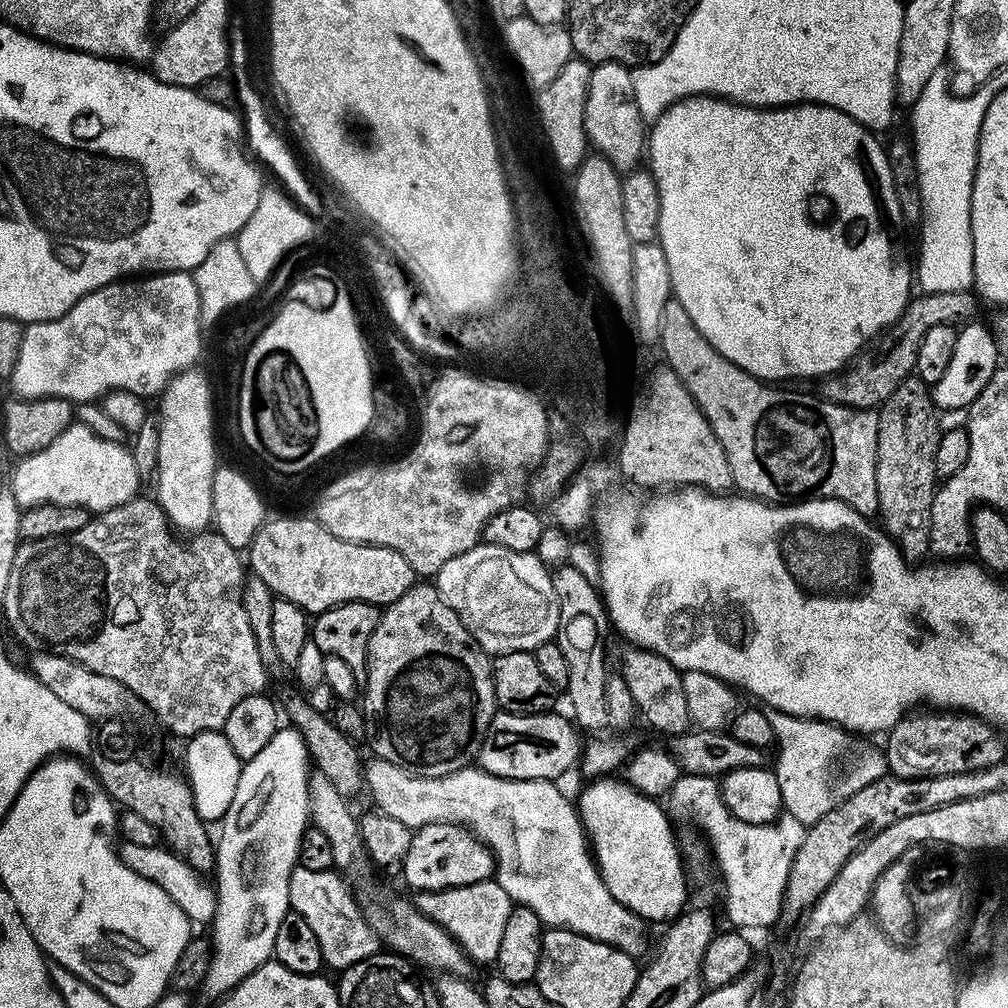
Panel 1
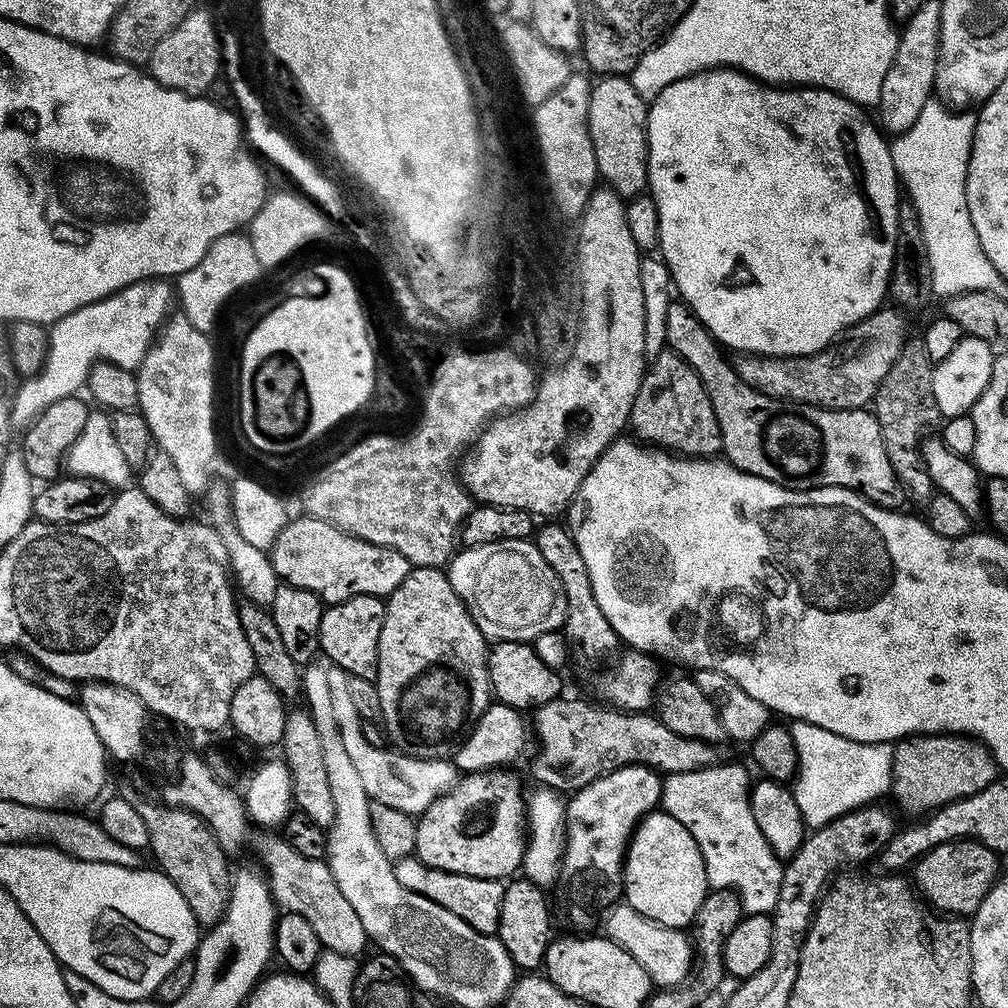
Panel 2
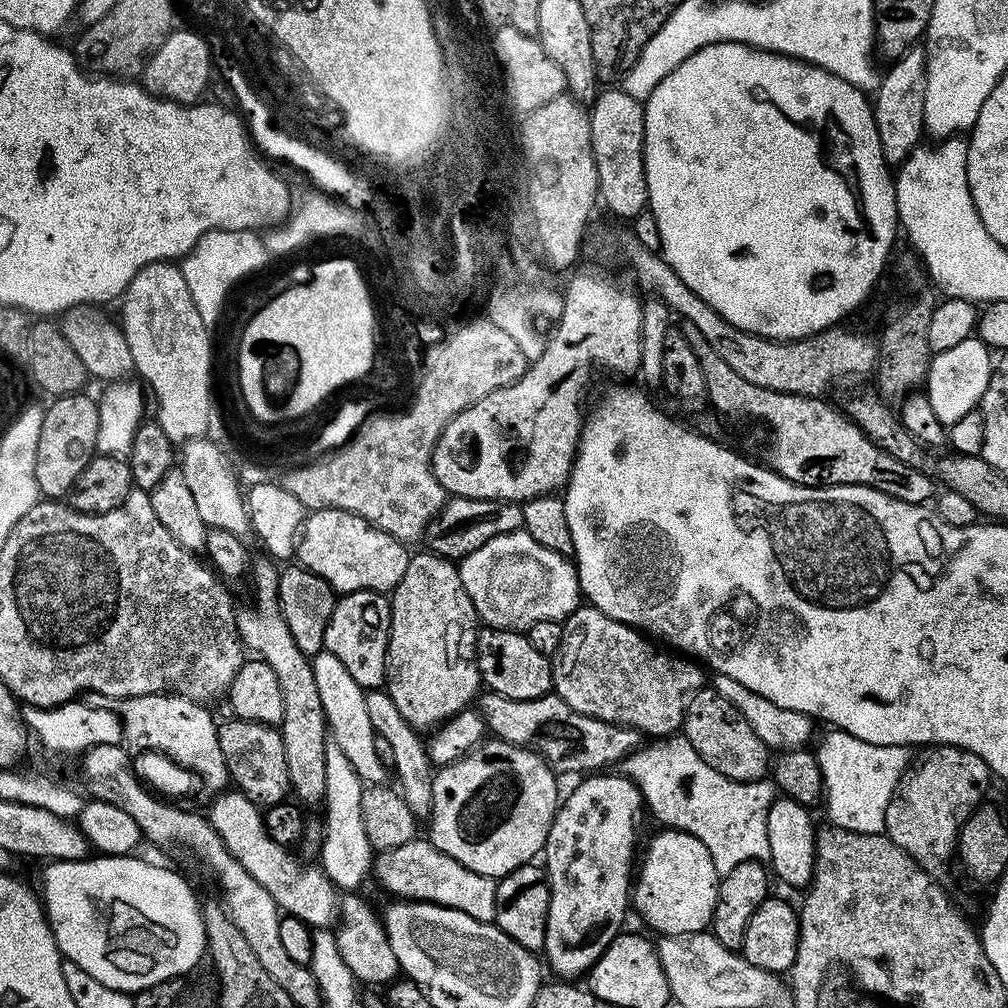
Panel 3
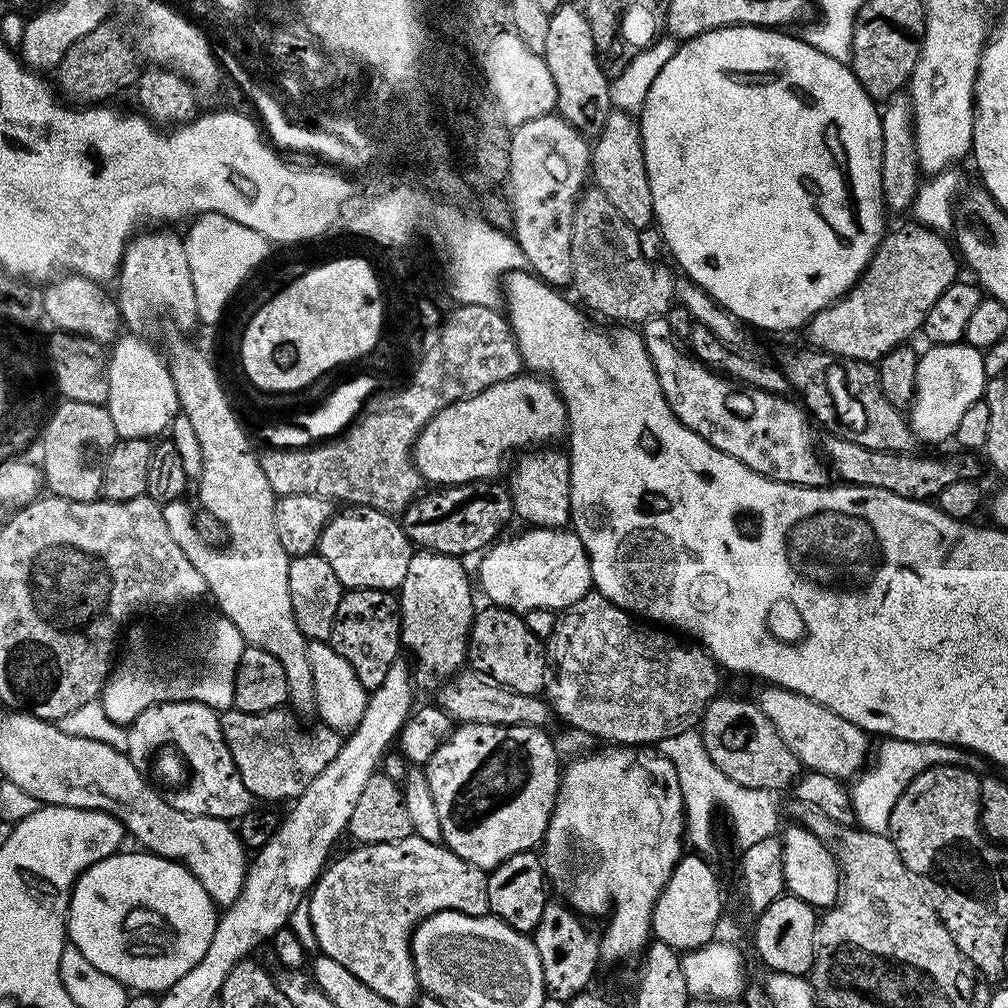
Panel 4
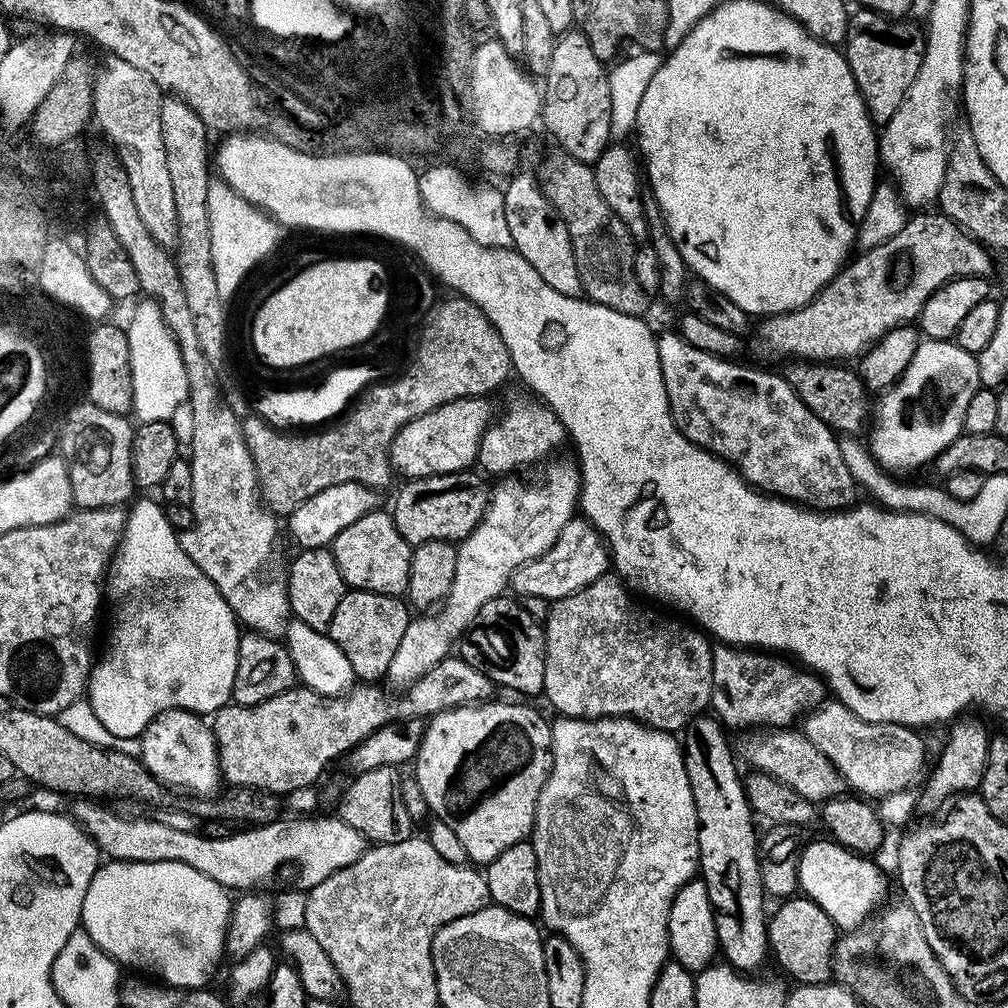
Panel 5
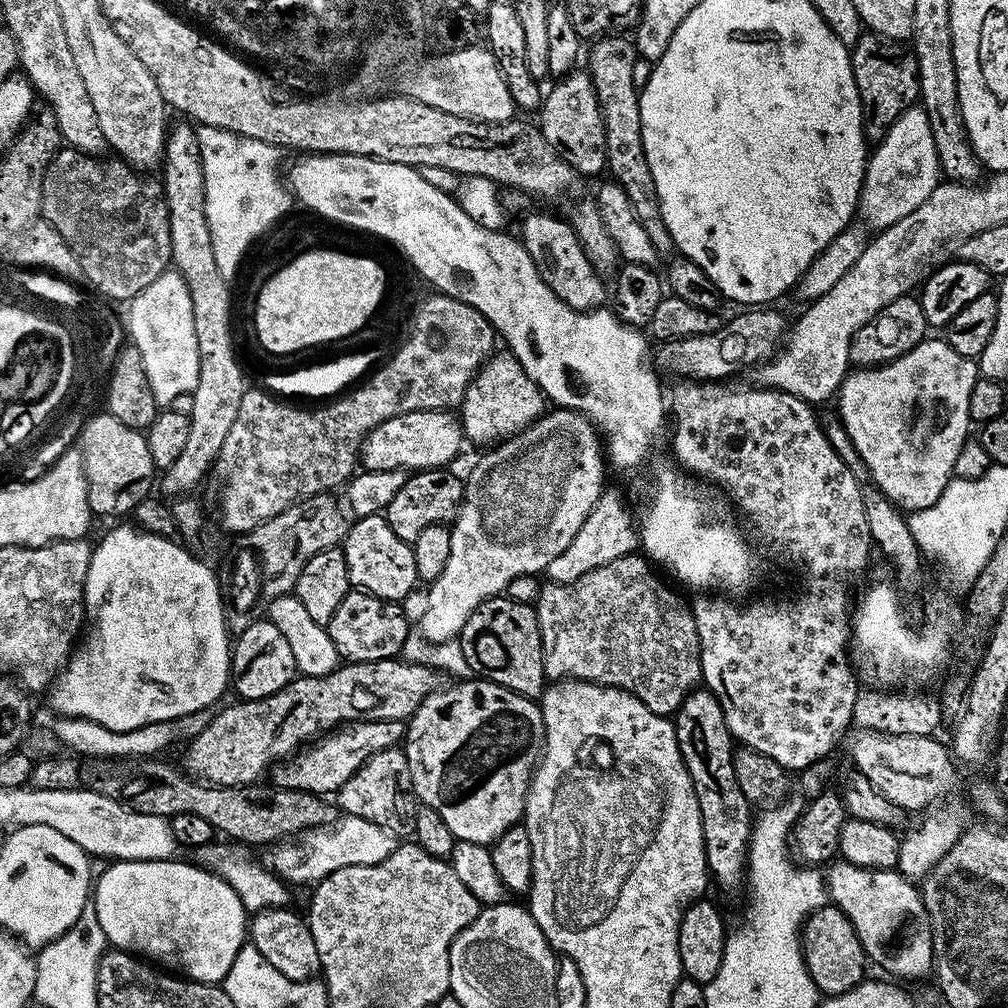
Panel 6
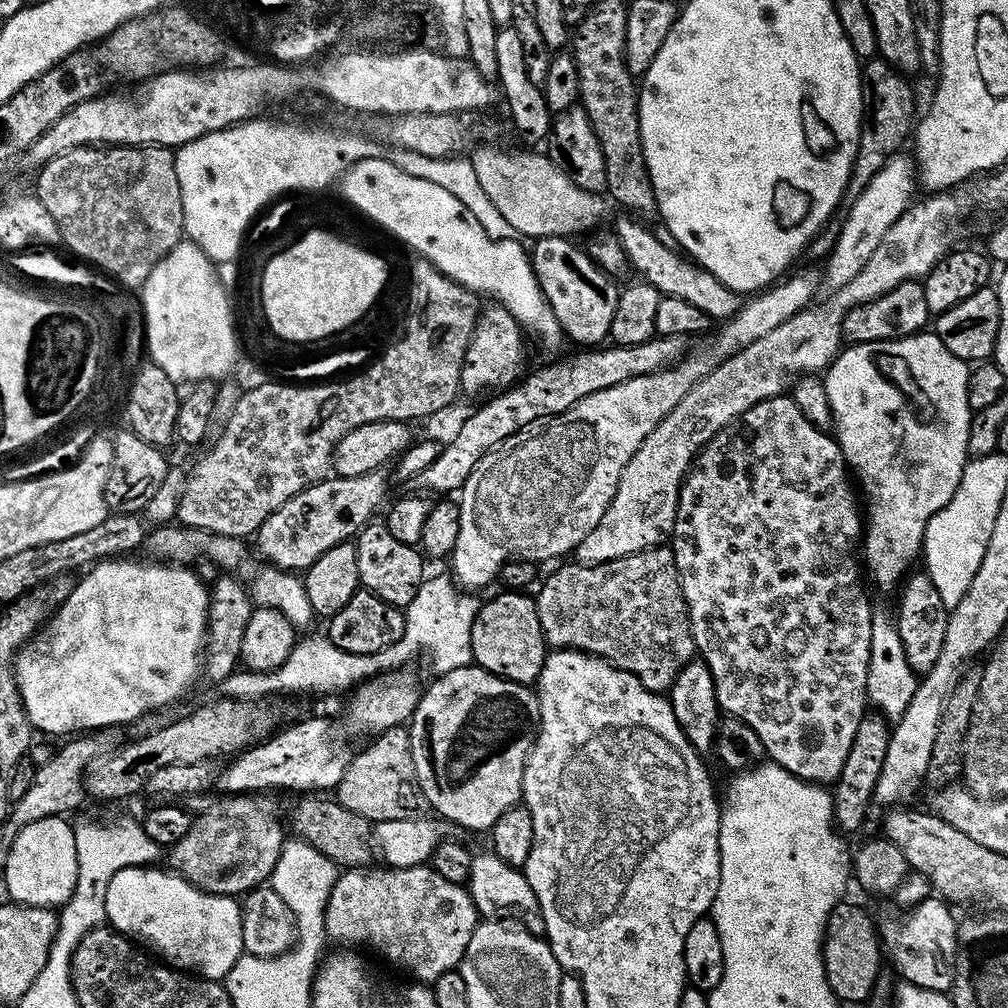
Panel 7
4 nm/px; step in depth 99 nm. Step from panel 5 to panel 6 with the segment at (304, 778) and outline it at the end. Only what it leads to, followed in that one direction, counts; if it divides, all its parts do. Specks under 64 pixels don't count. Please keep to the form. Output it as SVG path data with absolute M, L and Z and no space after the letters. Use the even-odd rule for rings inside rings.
M403 658L379 660L378 662L341 663L325 676L297 675L278 694L270 694L257 700L240 700L229 708L217 711L210 726L202 734L192 737L187 745L188 753L184 756L182 768L187 775L209 784L218 784L221 788L239 788L246 784L257 783L260 776L271 769L274 762L279 762L294 752L299 752L309 742L341 724L355 720L403 720L407 721L442 687L442 673L430 666L415 664Z

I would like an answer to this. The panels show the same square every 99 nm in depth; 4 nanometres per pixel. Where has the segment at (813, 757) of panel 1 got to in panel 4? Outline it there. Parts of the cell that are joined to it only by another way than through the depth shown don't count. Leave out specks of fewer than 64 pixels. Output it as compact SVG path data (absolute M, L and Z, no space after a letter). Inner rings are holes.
M883 739L876 758L871 764L853 781L849 796L851 798L852 809L855 812L856 824L866 829L870 833L886 834L889 828L890 814L893 812L894 803L901 796L902 791L909 785L910 781L925 772L928 768L933 768L936 765L958 765L962 769L970 769L971 772L981 773L982 766L985 767L983 757L977 755L976 752L970 751L968 748L959 748L954 744L944 743L928 743L928 742L910 742L909 740L900 739Z

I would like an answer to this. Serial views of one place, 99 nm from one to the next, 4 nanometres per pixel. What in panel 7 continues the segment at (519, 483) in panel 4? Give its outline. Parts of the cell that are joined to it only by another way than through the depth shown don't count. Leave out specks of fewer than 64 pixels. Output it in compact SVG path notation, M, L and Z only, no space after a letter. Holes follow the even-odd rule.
M492 302L487 306L489 308L485 312L483 309L477 315L472 337L466 346L466 358L460 371L460 392L463 395L483 397L485 394L495 394L517 383L521 375L525 333L501 304Z

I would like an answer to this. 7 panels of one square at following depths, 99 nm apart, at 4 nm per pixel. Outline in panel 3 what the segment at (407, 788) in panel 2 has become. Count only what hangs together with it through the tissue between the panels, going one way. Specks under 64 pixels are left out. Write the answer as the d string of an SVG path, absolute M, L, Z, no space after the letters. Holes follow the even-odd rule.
M323 651L311 657L310 661L330 738L338 742L342 754L350 758L350 766L354 766L354 770L360 775L365 785L383 785L387 781L384 779L390 776L390 772L389 769L384 768L375 753L374 740L377 734L372 728L370 714L366 714L365 689L360 688L358 682L354 682L354 678L350 678L346 666L342 666L342 662L334 658L334 654Z

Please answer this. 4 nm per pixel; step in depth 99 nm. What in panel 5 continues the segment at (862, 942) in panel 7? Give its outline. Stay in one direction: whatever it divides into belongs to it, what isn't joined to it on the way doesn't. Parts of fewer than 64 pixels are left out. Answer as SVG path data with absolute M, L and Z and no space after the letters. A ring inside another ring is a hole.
M788 898L768 920L768 946L771 955L788 976L801 984L826 984L833 979L832 955L836 949L836 924L814 901L807 898Z

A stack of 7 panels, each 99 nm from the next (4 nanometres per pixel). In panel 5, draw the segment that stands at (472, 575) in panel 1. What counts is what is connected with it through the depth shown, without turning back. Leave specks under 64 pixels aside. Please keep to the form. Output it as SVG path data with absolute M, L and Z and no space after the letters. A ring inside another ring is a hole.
M573 518L562 526L558 534L558 542L546 550L544 556L534 558L516 569L510 581L510 588L517 597L533 595L547 600L560 600L564 596L582 590L590 582L605 575L610 568L610 553L604 537L597 532L596 527L589 520Z

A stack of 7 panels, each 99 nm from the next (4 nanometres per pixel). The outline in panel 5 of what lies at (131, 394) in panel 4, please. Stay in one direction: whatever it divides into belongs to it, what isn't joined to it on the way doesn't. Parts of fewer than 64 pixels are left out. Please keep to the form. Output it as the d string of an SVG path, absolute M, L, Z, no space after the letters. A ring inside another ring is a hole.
M152 298L144 301L132 312L132 325L127 325L128 350L130 352L130 370L132 371L132 406L131 411L136 412L135 419L140 422L169 421L171 414L177 409L178 404L188 399L188 384L186 369L183 366L182 354L176 344L172 332L164 324L160 307Z

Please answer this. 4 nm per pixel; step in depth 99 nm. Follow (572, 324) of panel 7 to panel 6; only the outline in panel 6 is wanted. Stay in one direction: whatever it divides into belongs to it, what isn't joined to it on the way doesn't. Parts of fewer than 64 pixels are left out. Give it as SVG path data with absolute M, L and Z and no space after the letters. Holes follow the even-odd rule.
M532 212L524 220L524 225L518 231L526 254L530 254L530 262L538 270L542 282L566 302L576 312L590 312L605 307L604 299L609 299L610 288L605 277L598 275L590 258L586 258L584 243L576 237L571 223L567 219L559 220L548 212Z

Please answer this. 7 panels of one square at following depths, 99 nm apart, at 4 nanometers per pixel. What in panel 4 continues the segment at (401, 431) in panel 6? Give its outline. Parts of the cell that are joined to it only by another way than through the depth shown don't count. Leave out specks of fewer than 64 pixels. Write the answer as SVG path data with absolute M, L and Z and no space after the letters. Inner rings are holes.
M521 374L506 378L506 382L494 382L494 386L438 410L438 414L434 414L434 418L430 418L430 422L426 422L418 434L416 445L412 448L412 461L416 463L421 477L427 483L429 480L432 486L496 480L499 472L505 471L504 463L511 452L519 453L521 450L551 445L559 436L561 439L565 435L567 427L568 411L555 384L536 374Z

